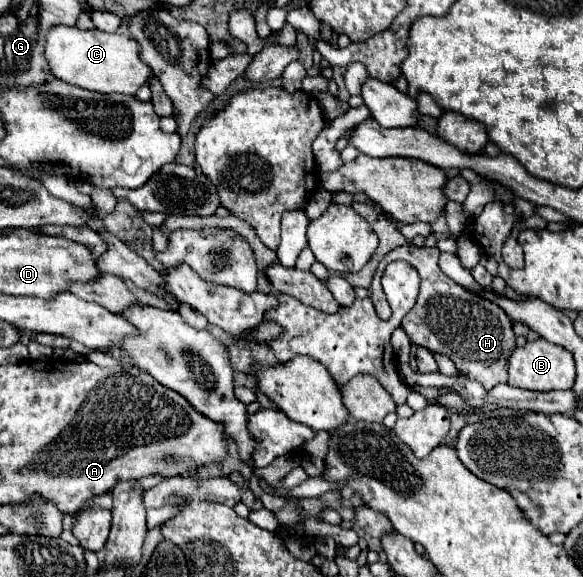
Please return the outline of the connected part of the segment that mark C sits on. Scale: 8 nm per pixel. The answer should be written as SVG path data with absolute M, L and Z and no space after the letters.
M54 26L48 30L44 54L56 78L100 94L118 92L134 96L152 76L152 68L140 60L140 46L128 34Z

